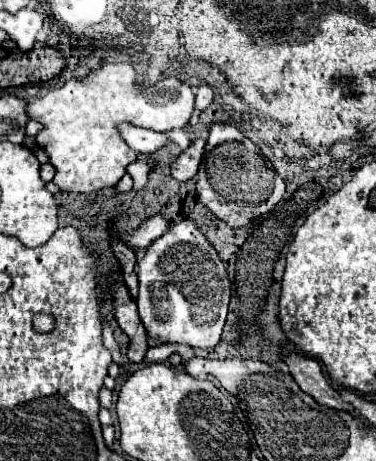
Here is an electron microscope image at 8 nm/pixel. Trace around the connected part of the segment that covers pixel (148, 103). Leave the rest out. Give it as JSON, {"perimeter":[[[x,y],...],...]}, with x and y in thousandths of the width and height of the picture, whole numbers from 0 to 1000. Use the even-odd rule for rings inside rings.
{"perimeter":[[[303,139],[271,143],[229,174],[186,169],[170,187],[122,200],[74,230],[74,247],[122,273],[122,282],[96,295],[96,308],[133,334],[133,356],[149,364],[144,395],[176,416],[250,416],[277,403],[303,403],[335,377],[335,360],[356,351],[364,336],[351,325],[330,325],[324,295],[309,282],[319,265],[447,286],[489,278],[511,239],[516,204],[505,187],[463,165],[415,178],[356,213],[324,217],[314,161],[303,169]]]}

